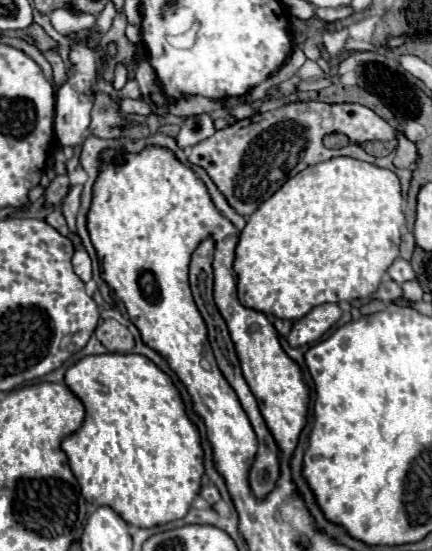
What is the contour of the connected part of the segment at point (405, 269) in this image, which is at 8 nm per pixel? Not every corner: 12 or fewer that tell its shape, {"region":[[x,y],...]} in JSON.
{"region":[[396,258],[388,268],[388,276],[402,284],[414,280],[408,260]]}

